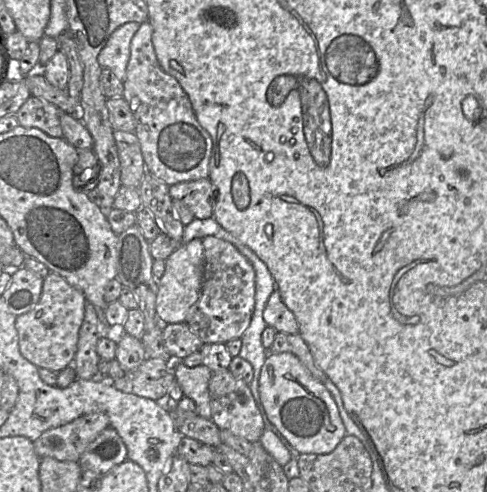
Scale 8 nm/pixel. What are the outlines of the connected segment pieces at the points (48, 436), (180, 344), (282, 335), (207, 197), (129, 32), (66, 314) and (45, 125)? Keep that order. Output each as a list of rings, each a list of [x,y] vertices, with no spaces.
[[[105,413],[82,415],[70,423],[43,432],[34,441],[35,451],[40,458],[79,462],[88,446],[109,426]]]
[[[186,322],[163,324],[163,339],[164,346],[174,361],[182,361],[200,351],[204,344]]]
[[[278,332],[275,336],[274,342],[269,349],[269,353],[284,353],[289,352],[294,354],[300,362],[307,368],[307,370],[319,381],[324,384],[327,379],[326,374],[316,366],[313,356],[299,333],[289,334],[285,332]]]
[[[209,178],[184,181],[169,186],[170,196],[185,203],[197,219],[213,217],[216,191],[217,187]]]
[[[128,22],[118,27],[112,32],[97,58],[102,68],[111,70],[122,82],[130,57],[130,43],[139,27],[138,22]]]
[[[50,272],[43,279],[38,303],[32,310],[16,318],[15,327],[22,356],[39,368],[57,373],[73,366],[85,306],[86,298],[79,289],[70,285],[60,275]]]
[[[30,96],[16,113],[19,125],[38,128],[55,138],[63,137],[60,124],[61,113],[55,105],[35,96]]]

